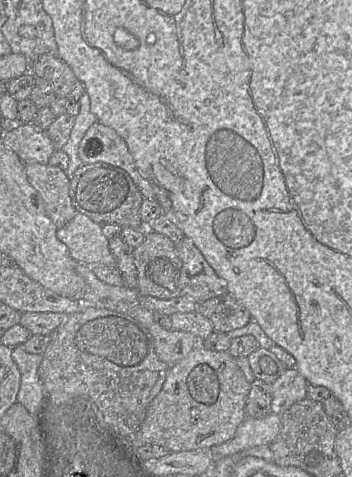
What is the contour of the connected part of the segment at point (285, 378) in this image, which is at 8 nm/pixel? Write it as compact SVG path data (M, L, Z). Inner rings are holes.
M286 369L271 387L271 412L281 415L293 404L306 399L308 382L297 369Z

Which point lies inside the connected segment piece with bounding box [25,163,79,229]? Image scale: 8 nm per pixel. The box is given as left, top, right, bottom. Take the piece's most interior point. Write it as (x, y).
(52, 184)

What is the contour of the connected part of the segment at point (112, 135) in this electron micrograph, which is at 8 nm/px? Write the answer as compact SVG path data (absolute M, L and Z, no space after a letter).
M95 122L85 133L78 147L83 164L107 163L128 173L146 200L156 200L150 184L139 173L126 142L110 127Z

